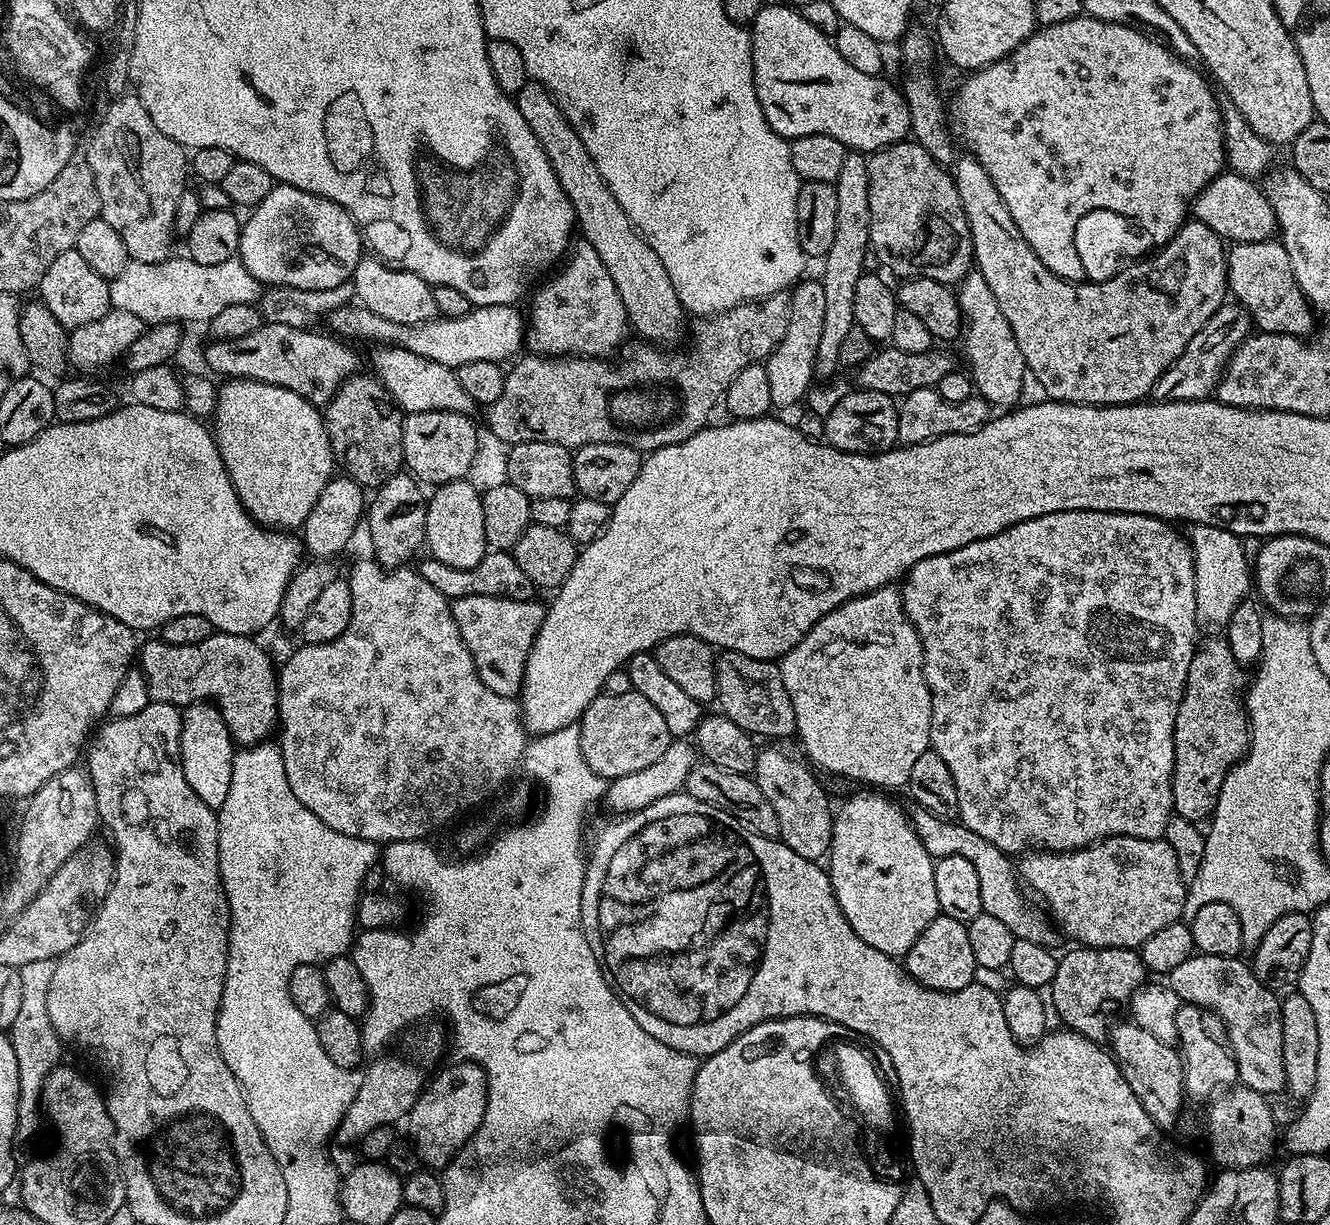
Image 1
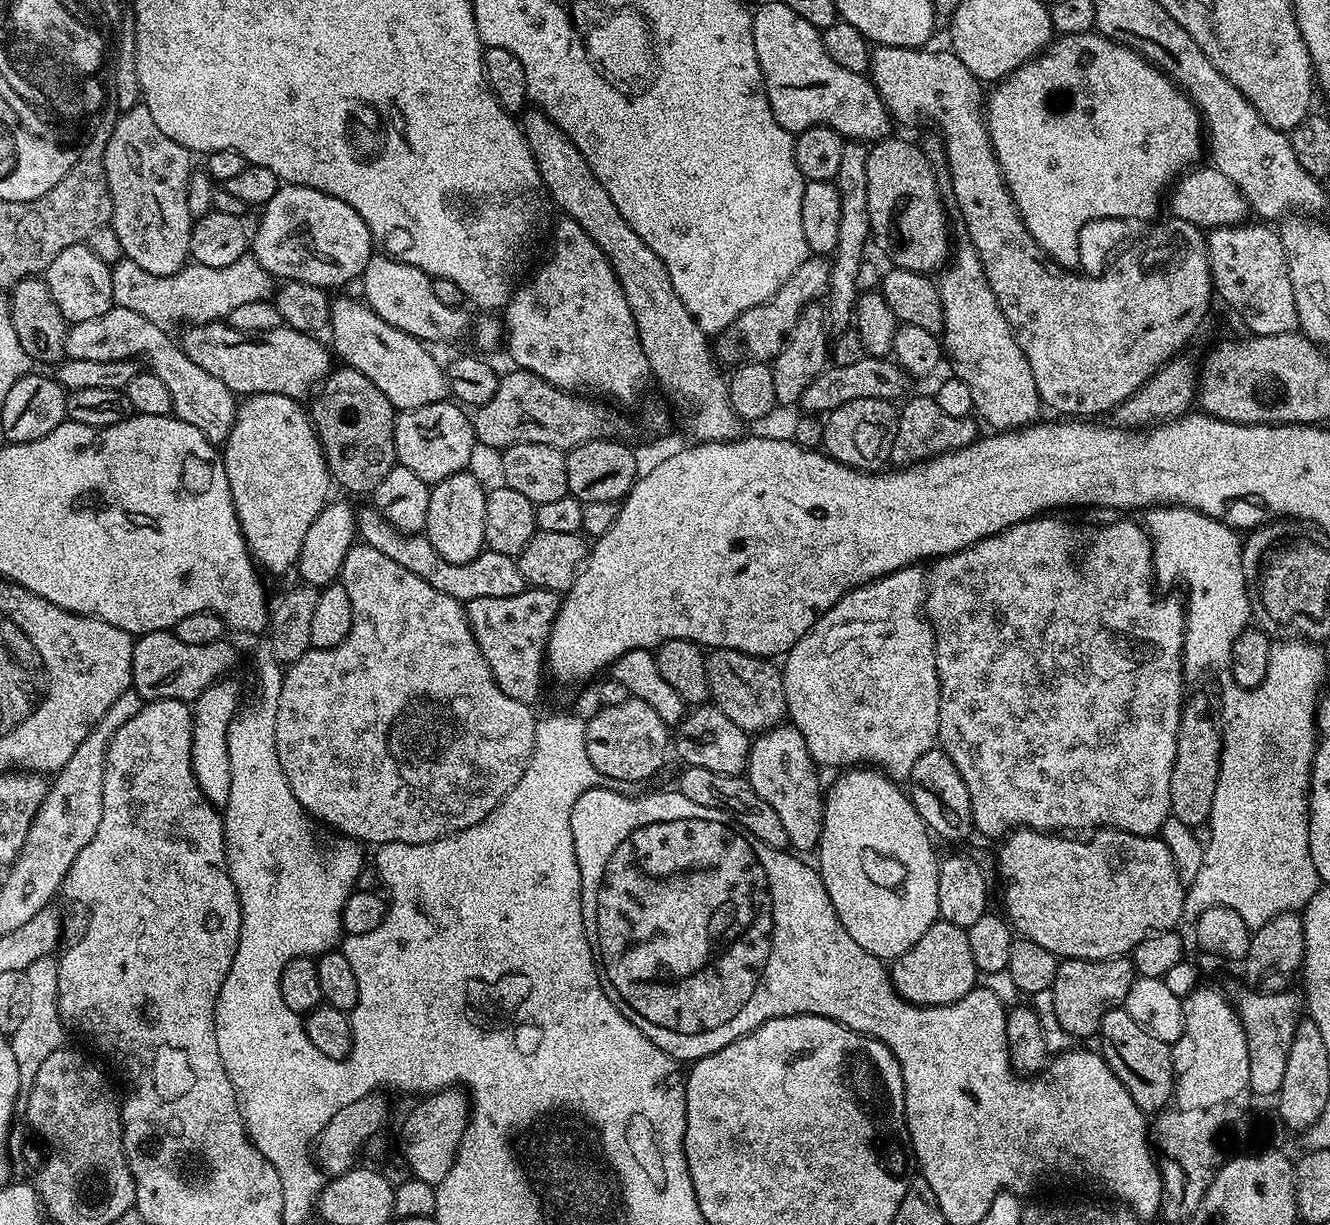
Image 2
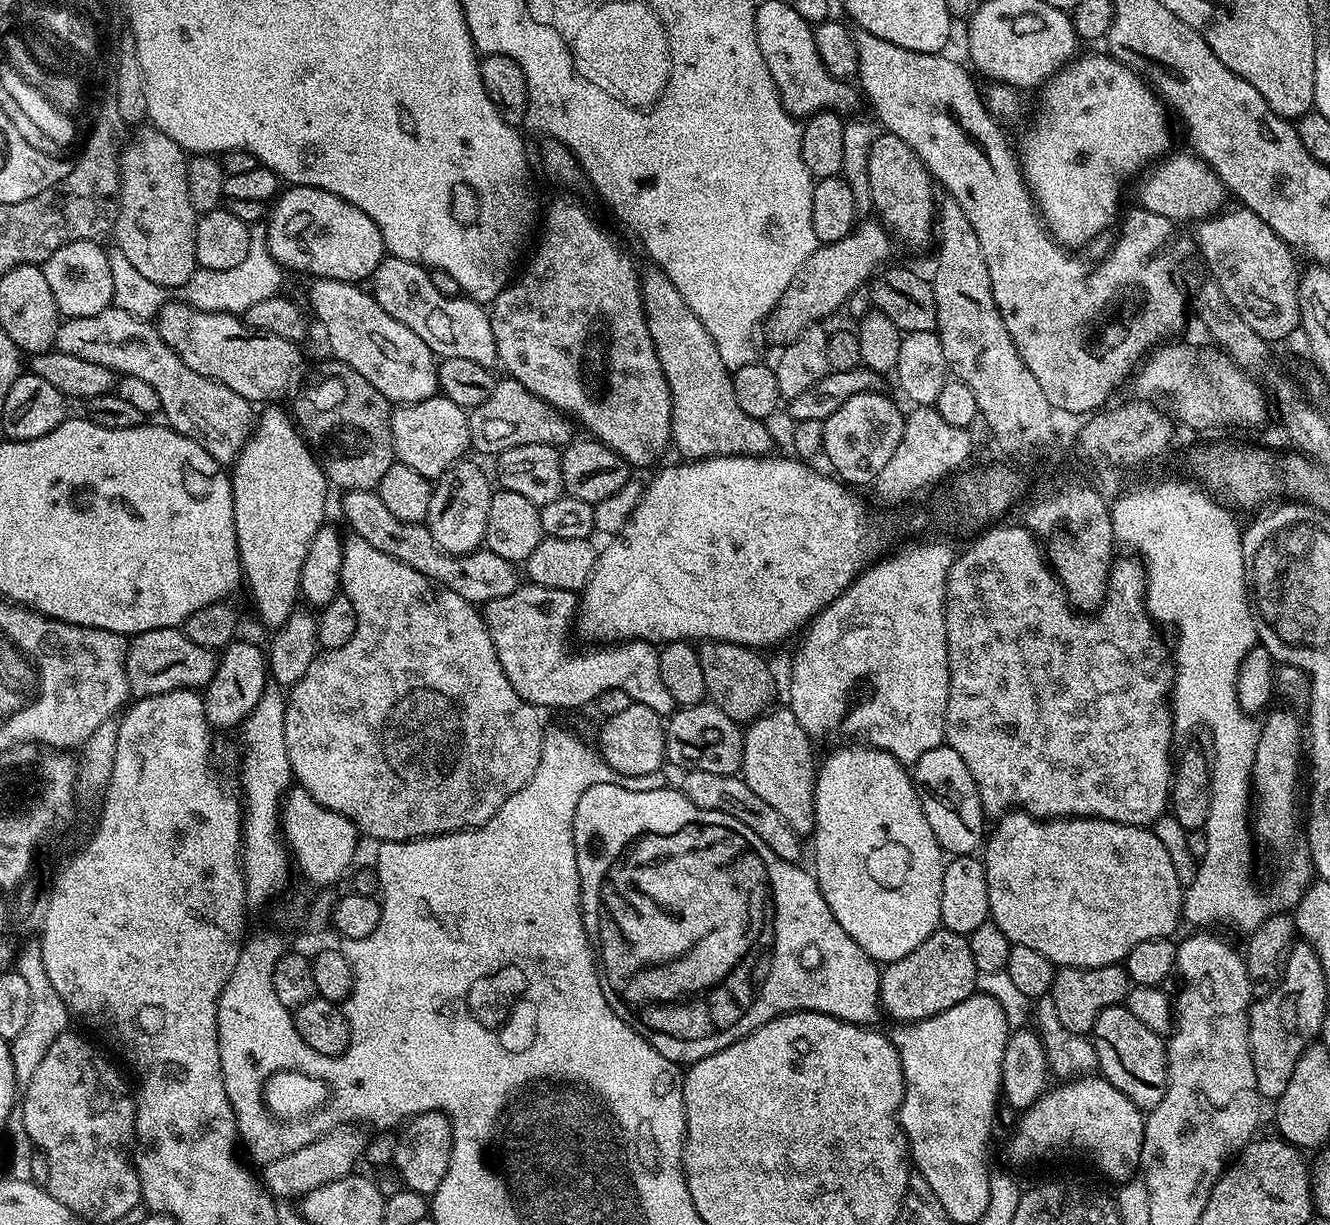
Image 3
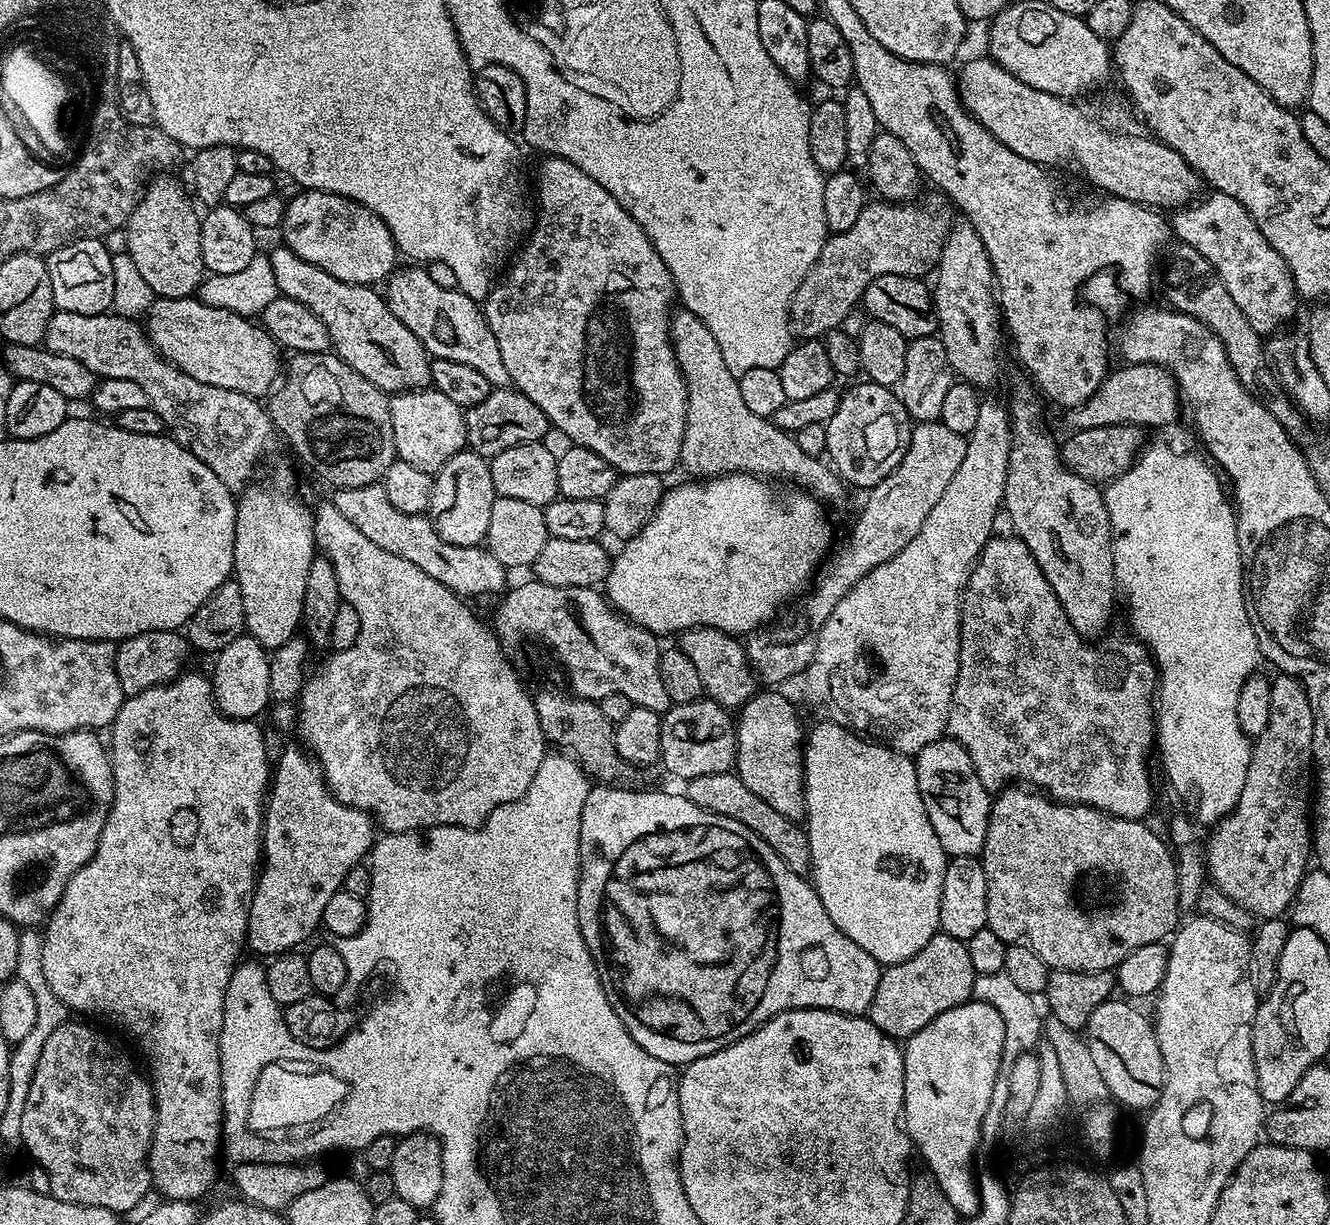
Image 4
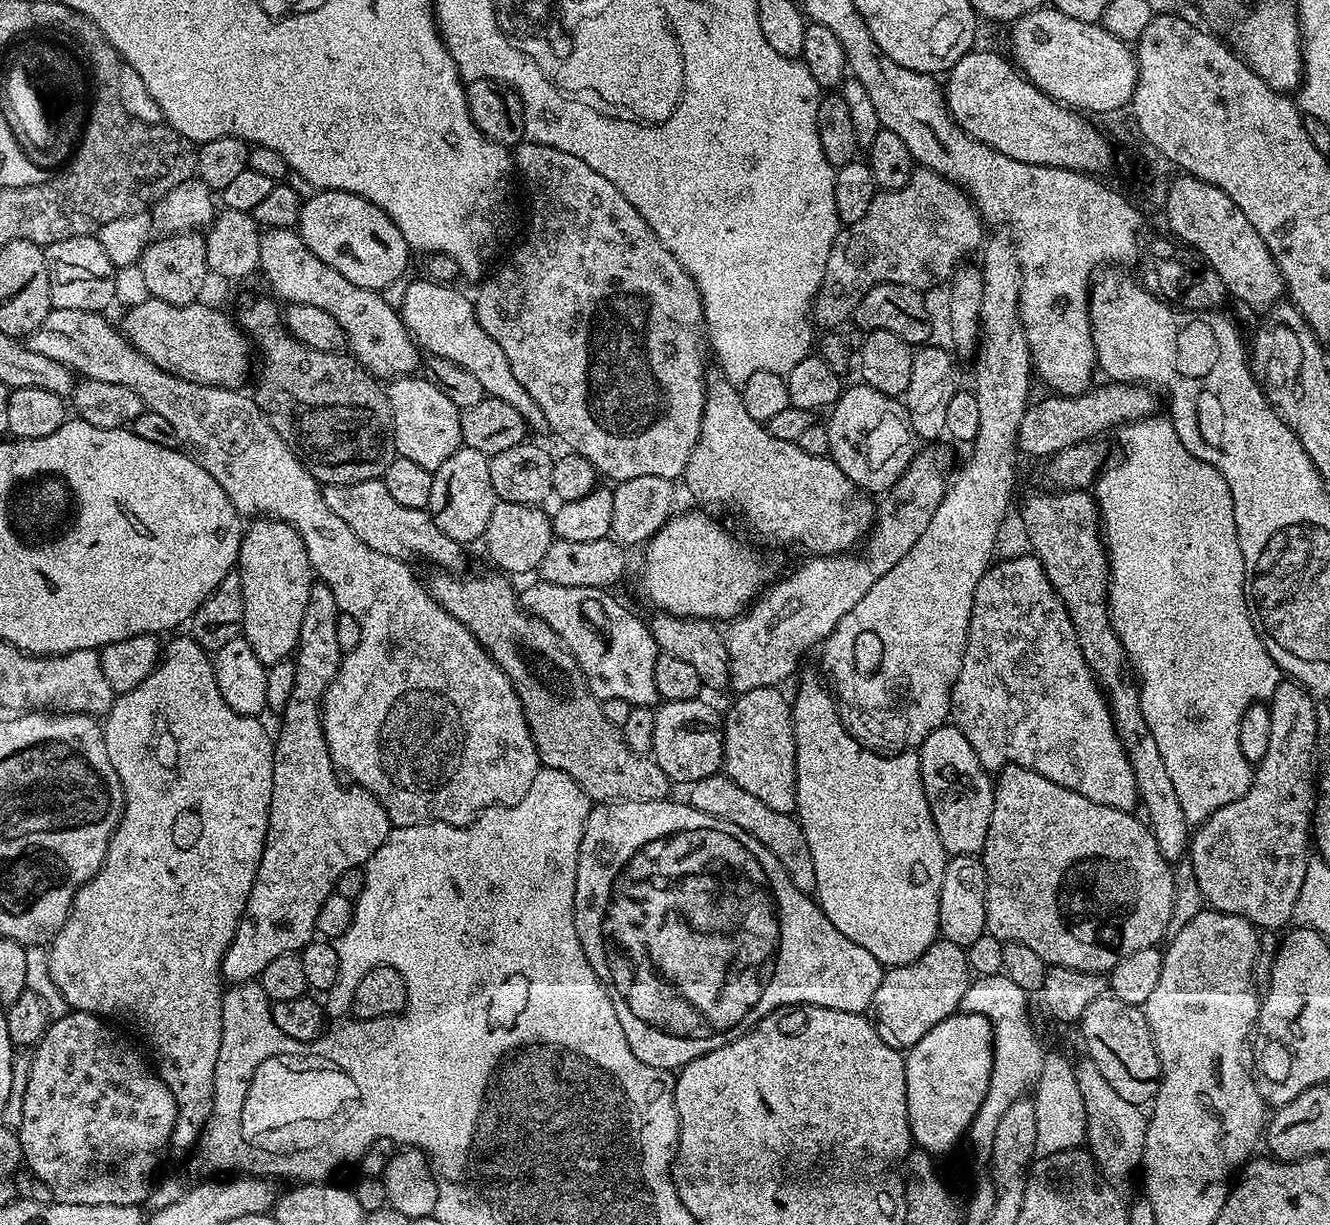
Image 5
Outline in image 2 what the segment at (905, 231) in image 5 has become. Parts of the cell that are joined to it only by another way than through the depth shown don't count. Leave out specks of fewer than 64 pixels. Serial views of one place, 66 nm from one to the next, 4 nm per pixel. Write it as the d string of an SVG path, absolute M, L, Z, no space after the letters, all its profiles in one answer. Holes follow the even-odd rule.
M815 254L809 255L807 260L802 261L800 268L790 274L790 278L776 291L775 296L736 318L734 333L736 332L737 338L740 339L740 348L748 355L745 357L749 361L771 362L776 359L778 353L784 349L784 344L794 330L804 307L819 301L827 293L829 267L827 259Z

